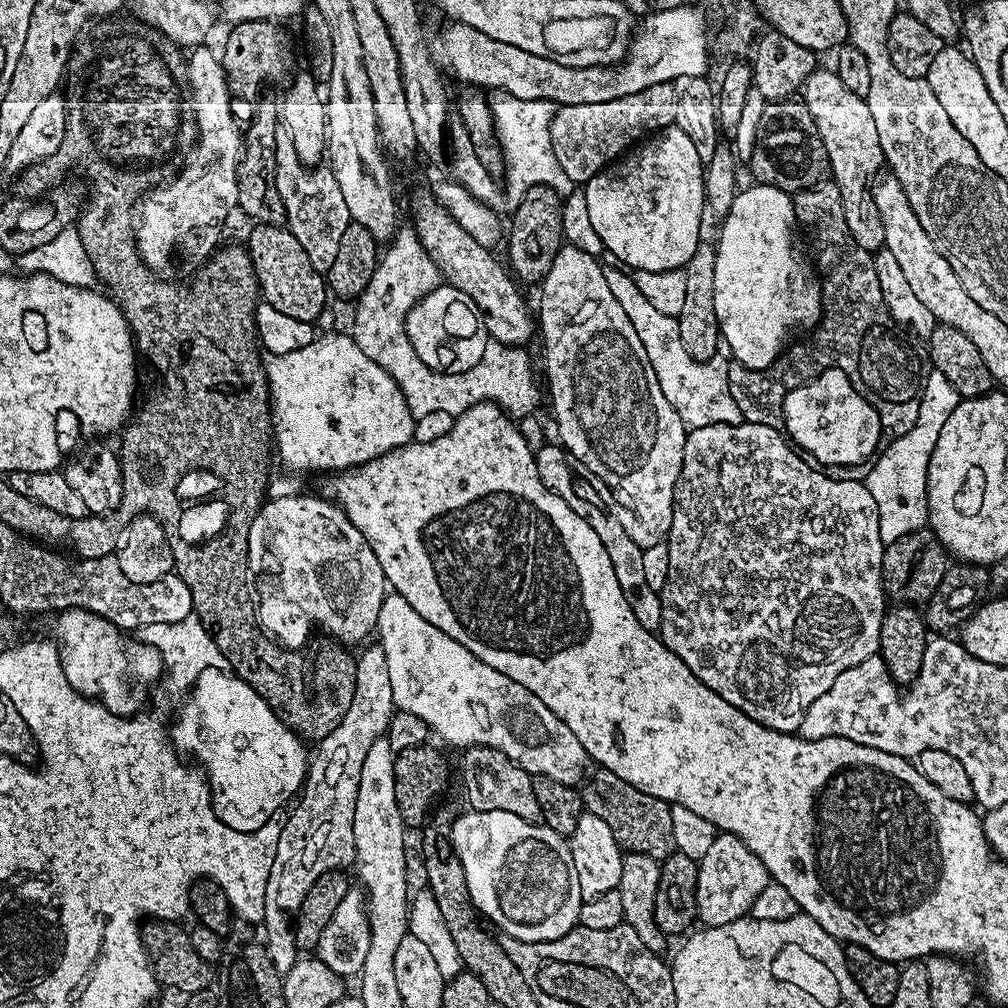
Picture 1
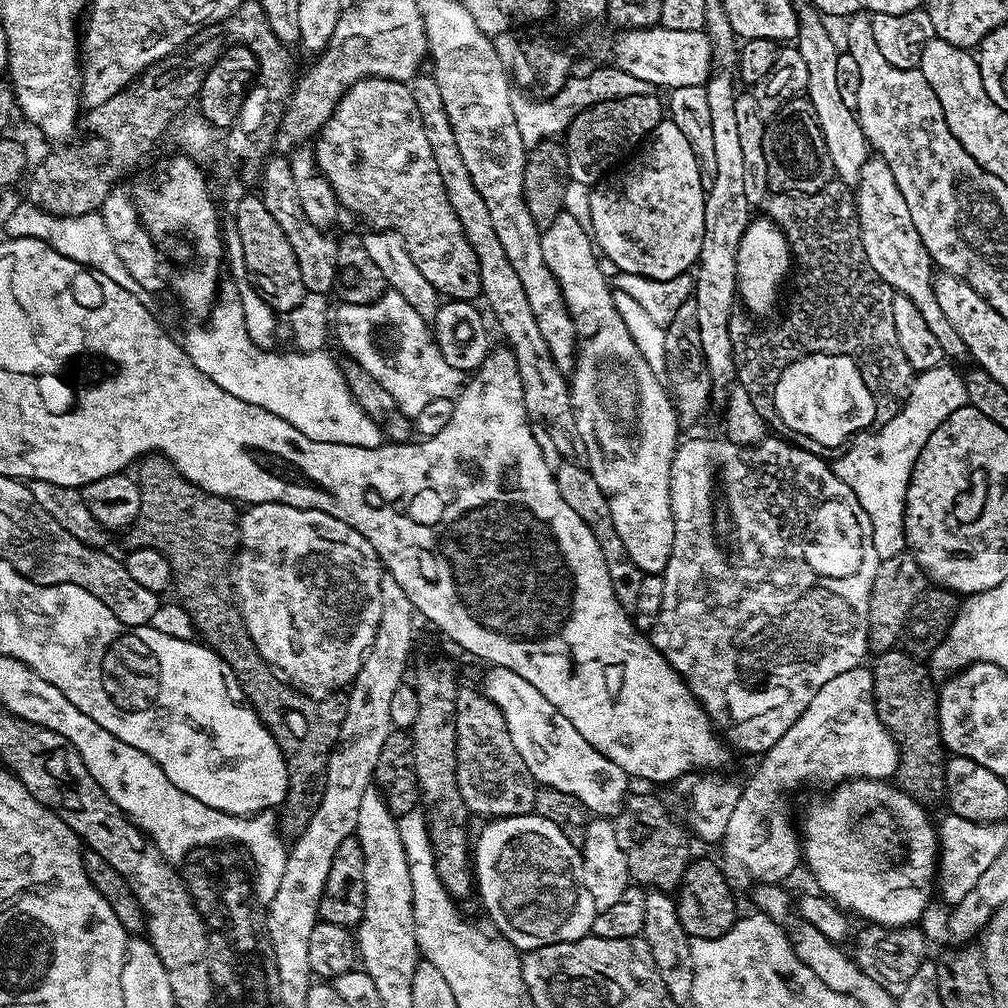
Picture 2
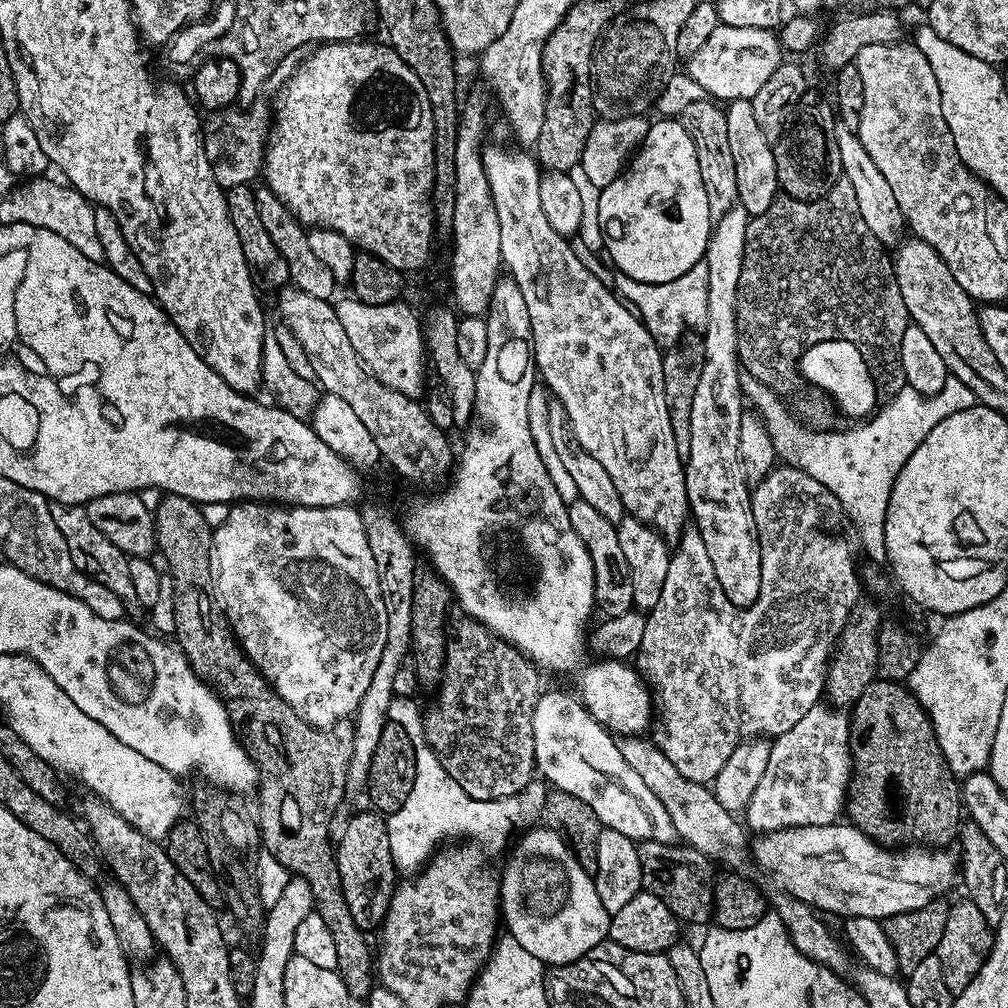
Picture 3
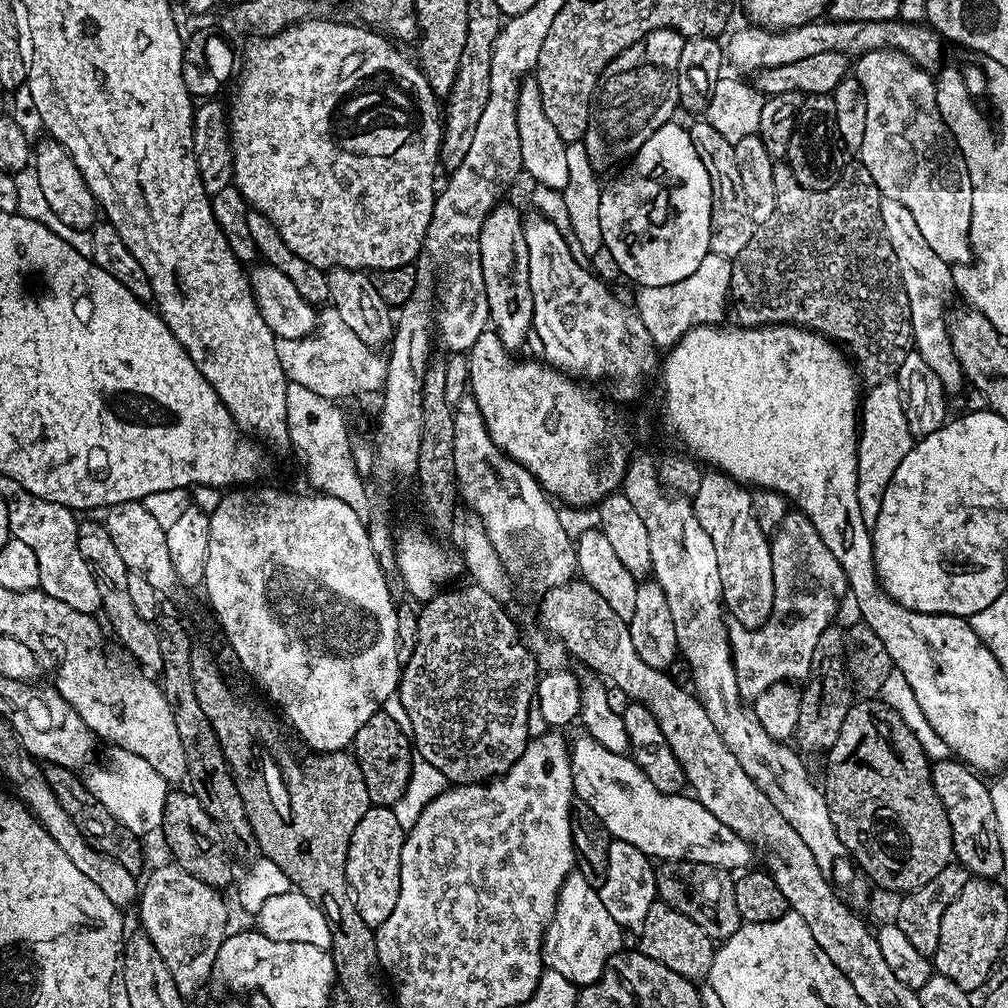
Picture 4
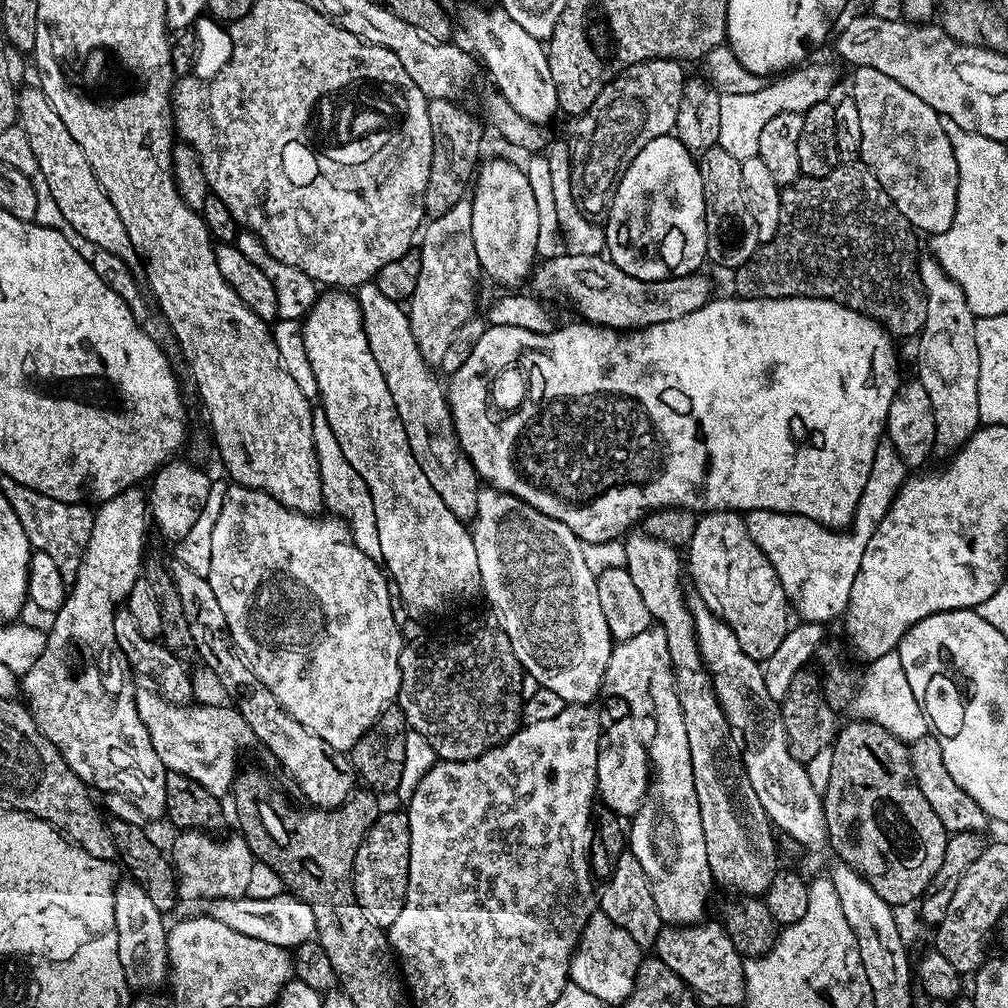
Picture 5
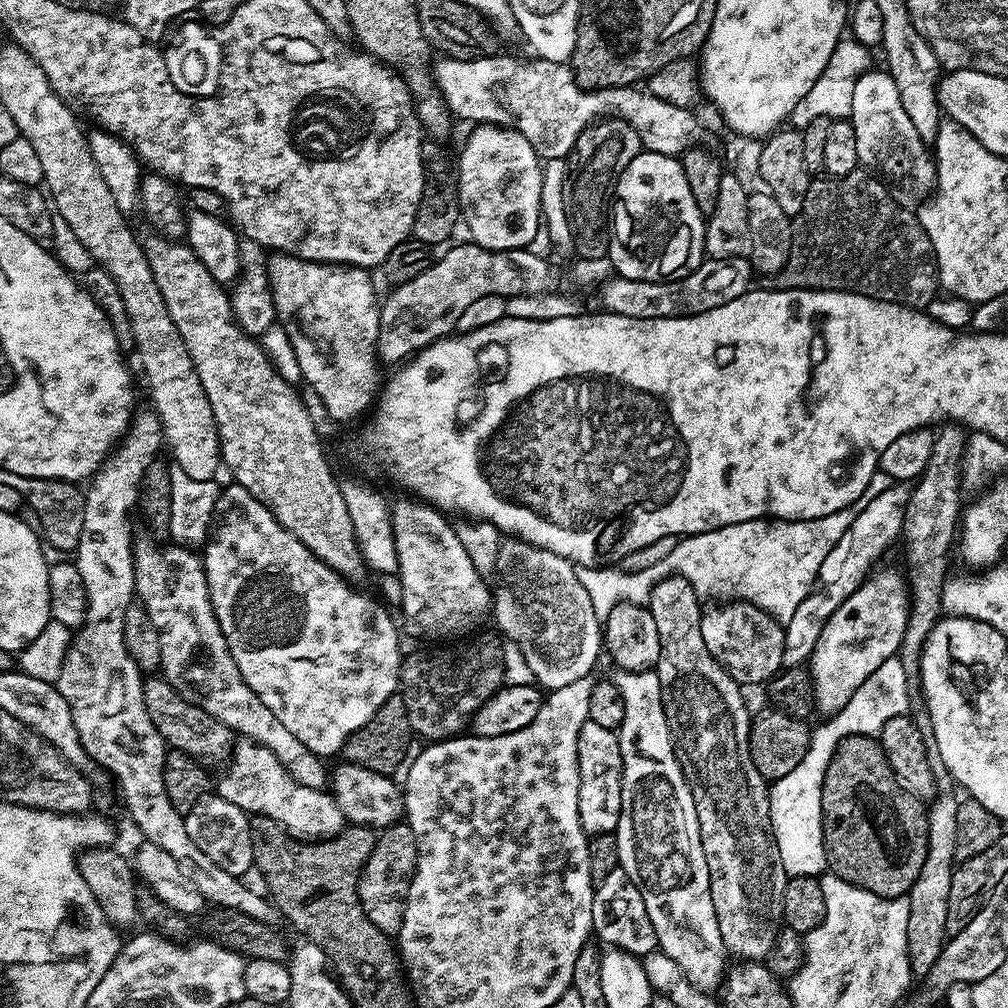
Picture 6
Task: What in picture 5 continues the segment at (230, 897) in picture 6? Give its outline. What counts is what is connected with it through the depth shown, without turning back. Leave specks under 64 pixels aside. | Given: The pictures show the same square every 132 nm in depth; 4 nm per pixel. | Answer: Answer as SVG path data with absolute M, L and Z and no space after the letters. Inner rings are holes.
M140 486L120 492L95 509L90 542L84 551L80 569L64 597L64 605L51 617L52 628L47 629L46 650L42 650L42 654L38 654L38 662L23 673L22 696L24 694L23 699L38 730L60 751L78 778L82 778L97 793L121 795L137 808L144 820L156 820L165 815L168 769L158 758L142 718L138 718L137 685L132 684L133 673L114 634L114 614L127 601L130 590L134 590L134 582L142 576L146 557L144 531L148 524L150 528L150 500Z

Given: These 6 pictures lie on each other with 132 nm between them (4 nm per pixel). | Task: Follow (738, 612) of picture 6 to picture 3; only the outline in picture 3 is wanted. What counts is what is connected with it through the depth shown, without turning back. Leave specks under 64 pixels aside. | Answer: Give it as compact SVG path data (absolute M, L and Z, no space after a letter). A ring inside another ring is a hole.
M733 206L730 211L724 213L715 221L712 236L708 239L708 251L706 253L706 265L708 264L708 276L706 272L706 283L708 286L709 298L709 316L708 322L702 329L702 337L705 344L705 361L702 362L702 374L699 379L698 388L694 393L694 402L691 403L690 415L690 456L684 466L684 485L686 486L686 494L688 495L688 507L690 509L691 519L694 521L694 527L700 531L702 542L706 542L706 554L710 554L710 562L714 566L714 574L718 578L718 582L722 586L722 590L726 594L726 598L730 598L730 602L739 608L748 608L760 596L762 590L762 554L760 553L760 543L758 542L758 534L756 533L756 523L754 522L754 514L752 513L752 494L750 484L744 481L744 463L745 461L738 454L738 430L742 426L742 418L746 411L746 401L740 394L740 374L742 365L740 356L737 352L739 340L736 337L735 328L735 291L738 285L738 274L742 274L742 258L744 257L744 243L746 242L746 230L748 229L749 214L745 208Z

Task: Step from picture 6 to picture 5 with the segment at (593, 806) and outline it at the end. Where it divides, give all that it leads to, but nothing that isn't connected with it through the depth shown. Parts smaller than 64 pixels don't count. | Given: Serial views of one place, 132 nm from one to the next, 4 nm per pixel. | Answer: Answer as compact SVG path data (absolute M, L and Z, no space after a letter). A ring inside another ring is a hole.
M631 718L611 722L603 729L598 746L598 774L596 790L598 800L603 807L615 812L621 818L636 815L650 783L650 765L648 752Z

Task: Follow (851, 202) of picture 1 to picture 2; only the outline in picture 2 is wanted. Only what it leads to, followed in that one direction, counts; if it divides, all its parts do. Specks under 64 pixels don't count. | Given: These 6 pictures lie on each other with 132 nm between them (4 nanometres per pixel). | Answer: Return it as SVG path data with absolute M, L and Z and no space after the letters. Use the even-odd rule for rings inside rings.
M869 155L868 161L860 171L860 183L855 185L856 216L860 220L860 237L866 250L866 258L870 266L892 287L893 293L910 298L922 318L926 318L926 326L938 338L945 357L964 356L966 349L962 338L958 338L958 330L950 326L950 318L942 314L934 294L934 265L926 246L922 246L922 238L918 230L914 230L914 218L910 218L910 209L906 207L906 198L902 198L902 190L894 182L894 174L890 174L890 166L880 156Z

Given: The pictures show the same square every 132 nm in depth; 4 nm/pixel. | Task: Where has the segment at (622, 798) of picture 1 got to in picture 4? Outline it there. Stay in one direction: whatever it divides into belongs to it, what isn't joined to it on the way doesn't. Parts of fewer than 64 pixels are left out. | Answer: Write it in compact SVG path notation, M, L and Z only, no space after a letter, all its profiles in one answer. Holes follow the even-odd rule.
M664 862L656 868L656 895L671 908L677 908L686 918L698 922L713 942L729 940L741 926L736 901L736 880L725 869L709 864Z

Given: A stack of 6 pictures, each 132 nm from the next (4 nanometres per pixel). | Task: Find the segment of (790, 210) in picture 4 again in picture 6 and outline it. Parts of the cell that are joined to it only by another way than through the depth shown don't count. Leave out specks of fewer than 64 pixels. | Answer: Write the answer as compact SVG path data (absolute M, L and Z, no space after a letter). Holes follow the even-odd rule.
M856 167L850 170L850 174L845 176L828 176L819 180L813 179L812 185L806 190L806 202L802 202L802 210L792 217L792 241L790 242L790 258L781 272L776 273L774 284L777 288L813 288L823 292L857 292L863 296L869 296L875 300L885 300L895 304L905 304L907 308L927 309L928 303L935 298L938 293L938 277L936 275L936 255L932 249L930 238L926 230L922 230L922 222L915 211L903 208L894 197L888 193L889 185L885 183L879 175L865 170L863 167Z

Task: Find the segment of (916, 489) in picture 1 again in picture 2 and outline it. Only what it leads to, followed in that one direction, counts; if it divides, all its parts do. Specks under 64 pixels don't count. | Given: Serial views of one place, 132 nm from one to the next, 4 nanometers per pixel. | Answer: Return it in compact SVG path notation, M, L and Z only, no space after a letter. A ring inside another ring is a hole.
M951 363L939 364L919 373L912 381L908 399L899 412L893 412L883 421L877 432L869 431L865 438L857 439L849 452L844 452L830 467L850 490L854 490L854 498L862 502L862 510L870 514L870 522L874 530L874 550L878 558L894 558L894 554L905 551L908 539L904 533L904 511L906 510L906 494L908 483L912 477L914 466L926 446L930 442L930 434L954 414L954 410L968 404L968 395L963 375L955 372Z

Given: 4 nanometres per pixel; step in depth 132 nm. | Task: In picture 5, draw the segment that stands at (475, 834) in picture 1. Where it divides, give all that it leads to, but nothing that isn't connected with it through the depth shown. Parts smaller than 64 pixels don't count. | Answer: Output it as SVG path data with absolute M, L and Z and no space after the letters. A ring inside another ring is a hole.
M596 910L582 930L580 943L568 962L568 974L571 983L582 986L582 990L590 990L590 994L594 994L594 998L598 998L605 1006L620 1006L634 988L641 959L642 949L638 942L634 942L634 938L630 938L622 926L610 922L605 912Z

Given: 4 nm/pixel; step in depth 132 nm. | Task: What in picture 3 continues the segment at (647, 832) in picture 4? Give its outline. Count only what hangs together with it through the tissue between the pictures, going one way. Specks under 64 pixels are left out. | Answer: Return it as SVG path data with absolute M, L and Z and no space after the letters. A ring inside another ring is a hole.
M544 690L534 706L534 754L539 775L553 789L582 798L598 814L604 828L618 830L618 834L626 834L626 838L637 842L677 843L674 822L670 822L666 806L658 802L654 790L622 758L617 737L572 696ZM837 822L826 826L783 828L757 835L750 848L750 856L776 879L780 887L777 889L810 905L817 913L833 912L839 918L861 916L883 922L903 912L918 910L932 900L947 897L952 883L958 880L957 853L948 851L952 850L944 846L904 846L899 850L881 846L852 823Z

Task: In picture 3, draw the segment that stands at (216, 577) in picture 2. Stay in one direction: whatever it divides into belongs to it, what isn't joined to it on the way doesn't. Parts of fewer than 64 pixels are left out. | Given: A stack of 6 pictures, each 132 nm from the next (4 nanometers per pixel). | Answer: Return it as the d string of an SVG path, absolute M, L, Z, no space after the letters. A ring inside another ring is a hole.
M171 494L163 497L164 501L160 505L154 508L155 517L155 528L156 528L156 548L158 549L159 555L164 555L164 560L168 563L166 568L167 575L172 577L174 582L174 626L176 631L174 633L175 643L178 645L181 652L184 653L185 658L188 660L188 664L195 670L200 676L200 679L211 684L216 695L224 701L228 716L232 719L233 725L238 726L238 732L241 737L246 741L246 747L248 749L248 755L252 757L252 760L256 764L256 771L258 773L258 793L260 792L260 814L258 812L258 825L260 829L260 842L263 851L269 852L274 858L278 860L286 868L288 873L291 873L293 877L304 880L312 891L312 902L314 905L314 911L320 915L322 922L326 922L326 927L330 930L330 938L334 938L334 950L338 950L338 966L336 971L340 973L342 982L346 986L346 990L354 998L367 997L368 993L372 991L374 987L374 952L368 949L368 940L366 937L365 929L362 929L354 922L354 916L350 914L350 906L346 906L346 898L342 894L342 886L340 885L340 875L338 874L338 866L336 865L336 857L334 855L333 845L328 845L328 823L332 820L332 815L336 812L336 807L344 800L344 792L348 788L348 767L350 766L350 758L354 754L354 734L356 733L355 723L351 719L340 720L337 724L332 724L328 728L315 728L310 722L306 722L300 715L293 710L289 704L286 703L276 693L268 679L252 665L252 659L244 652L243 648L240 647L239 642L236 640L236 636L232 633L232 627L228 625L228 618L224 614L223 607L218 603L217 597L213 595L210 589L214 584L214 573L212 571L212 533L214 531L213 525L208 525L208 520L204 517L205 509L201 505L197 504L194 500L187 500L184 496L173 496Z

